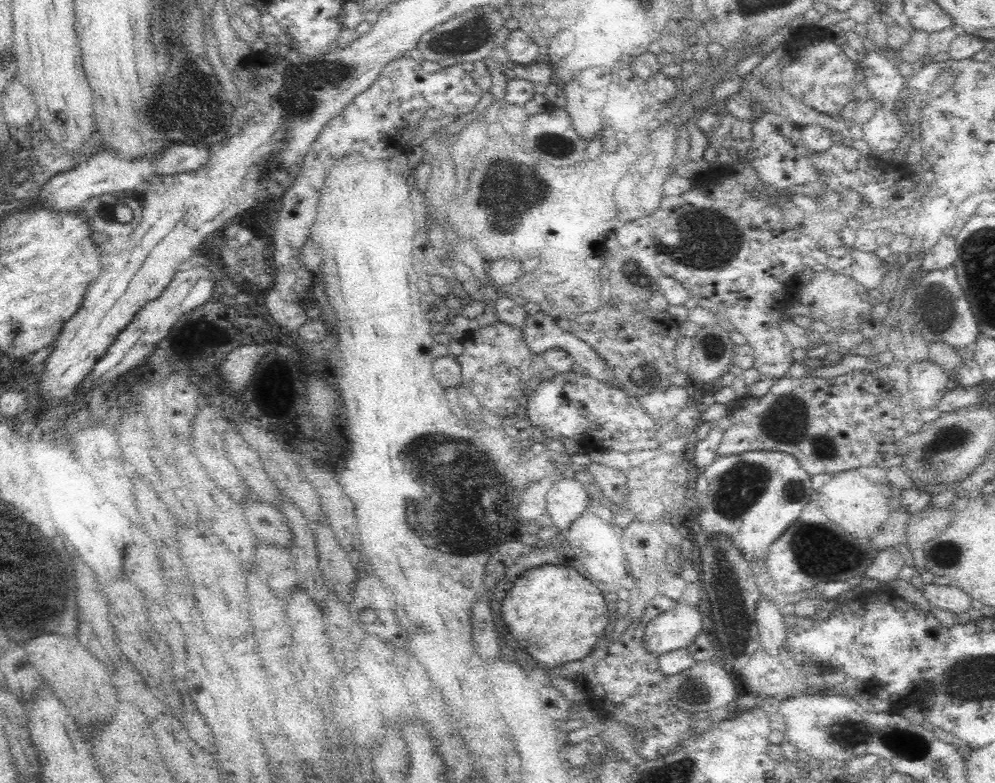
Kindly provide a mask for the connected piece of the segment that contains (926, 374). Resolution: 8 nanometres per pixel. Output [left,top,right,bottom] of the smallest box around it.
[905,362,952,408]

